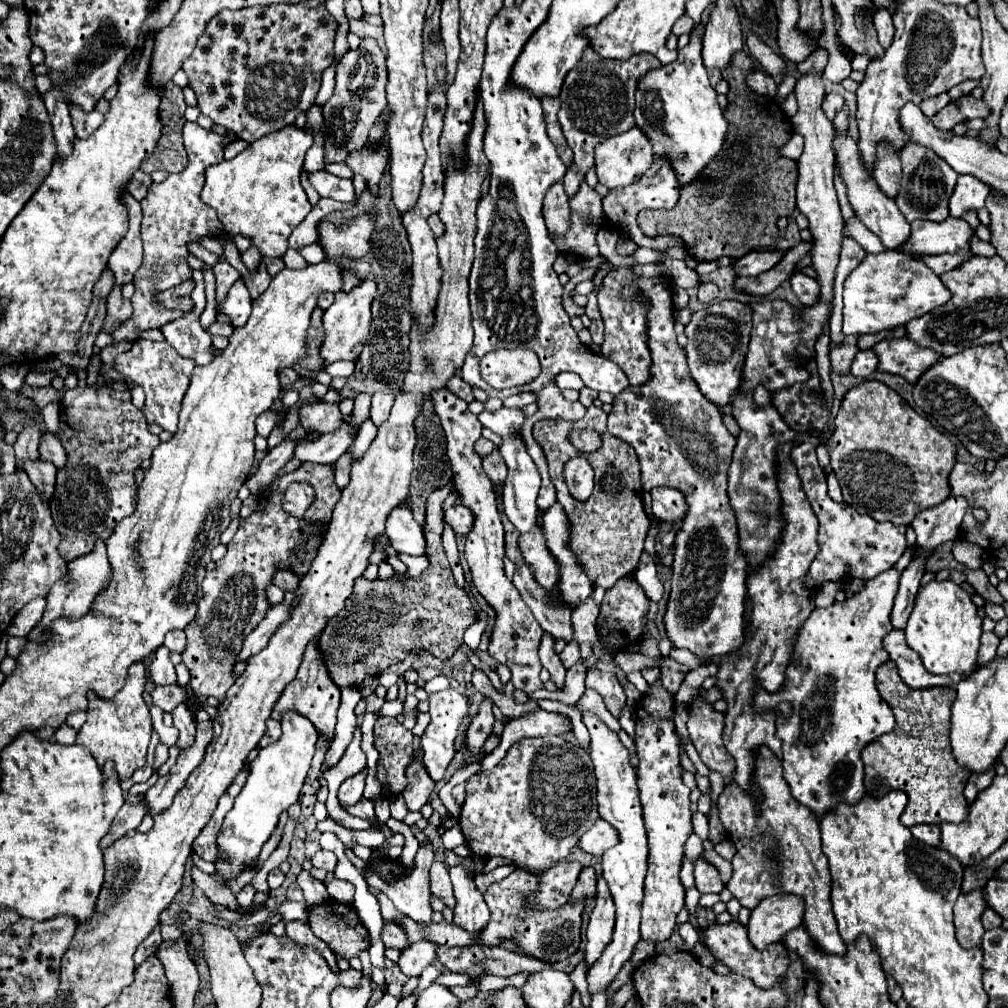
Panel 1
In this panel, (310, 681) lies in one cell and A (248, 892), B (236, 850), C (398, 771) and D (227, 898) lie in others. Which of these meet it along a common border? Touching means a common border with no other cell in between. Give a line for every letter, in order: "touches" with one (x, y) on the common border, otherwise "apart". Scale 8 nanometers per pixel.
A: apart
B: touches (303, 716)
C: apart
D: apart

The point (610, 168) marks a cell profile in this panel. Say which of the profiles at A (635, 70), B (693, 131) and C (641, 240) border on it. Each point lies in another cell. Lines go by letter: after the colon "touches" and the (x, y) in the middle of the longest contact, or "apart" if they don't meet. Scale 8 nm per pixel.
A: touches (607, 139)
B: touches (647, 138)
C: touches (636, 180)

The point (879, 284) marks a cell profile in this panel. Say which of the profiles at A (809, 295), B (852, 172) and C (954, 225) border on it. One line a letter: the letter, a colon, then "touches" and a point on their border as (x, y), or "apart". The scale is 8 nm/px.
A: apart
B: touches (892, 249)
C: touches (906, 253)

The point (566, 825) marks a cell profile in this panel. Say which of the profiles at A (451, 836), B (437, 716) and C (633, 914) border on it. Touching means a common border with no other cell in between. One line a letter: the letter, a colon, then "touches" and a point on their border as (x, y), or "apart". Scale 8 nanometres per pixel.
A: touches (462, 832)
B: apart
C: touches (594, 783)

